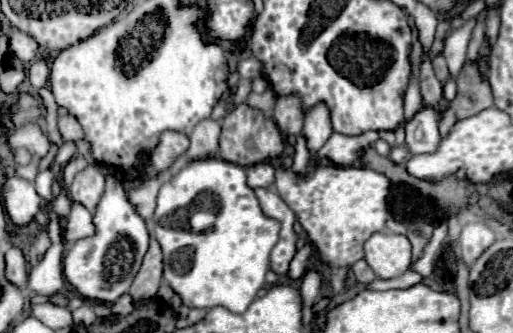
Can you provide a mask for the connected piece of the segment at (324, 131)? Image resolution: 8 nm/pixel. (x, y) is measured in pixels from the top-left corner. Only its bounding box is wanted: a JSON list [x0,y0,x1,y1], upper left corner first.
[302,105,332,155]

